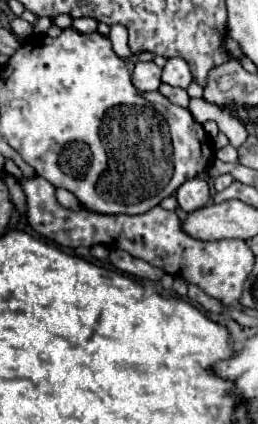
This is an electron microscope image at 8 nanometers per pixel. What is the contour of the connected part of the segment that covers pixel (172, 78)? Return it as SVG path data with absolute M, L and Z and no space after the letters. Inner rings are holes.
M171 57L167 59L165 67L163 67L163 83L173 85L173 87L183 87L187 89L187 85L193 81L193 75L189 71L189 65L181 59L181 57Z

